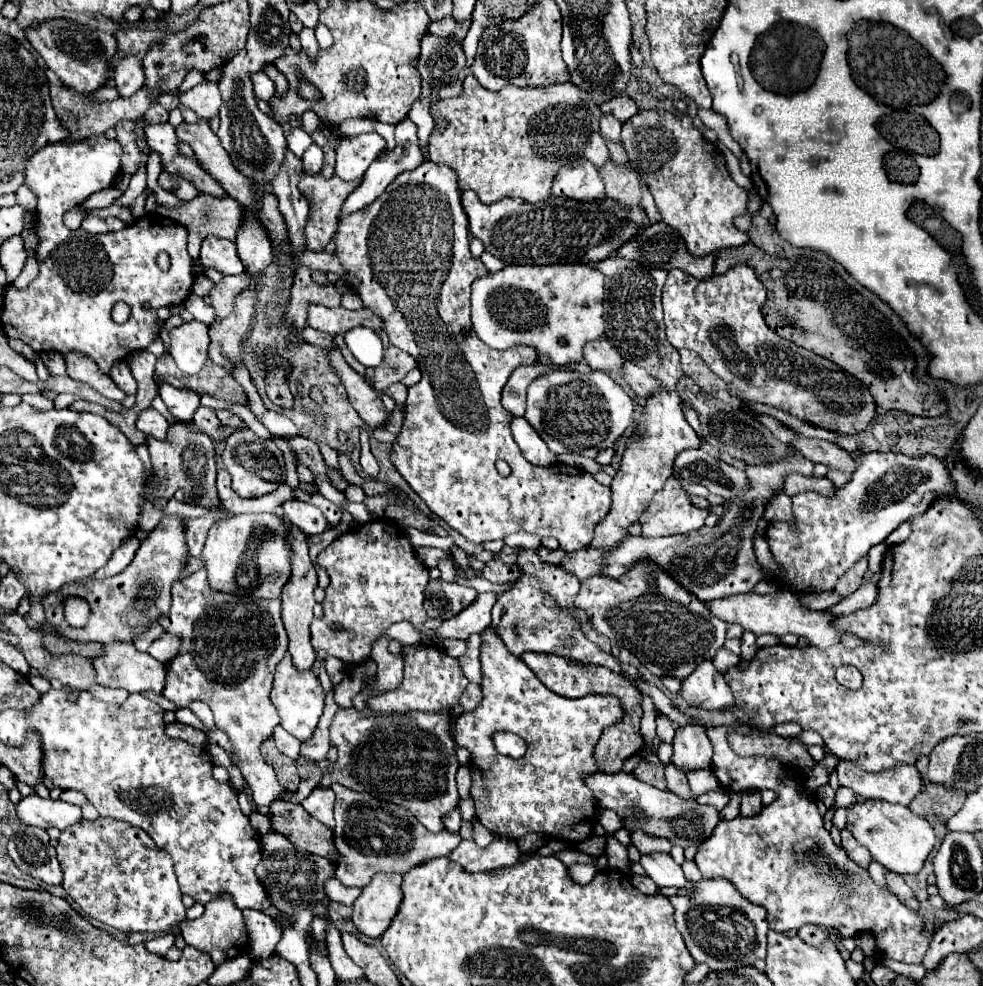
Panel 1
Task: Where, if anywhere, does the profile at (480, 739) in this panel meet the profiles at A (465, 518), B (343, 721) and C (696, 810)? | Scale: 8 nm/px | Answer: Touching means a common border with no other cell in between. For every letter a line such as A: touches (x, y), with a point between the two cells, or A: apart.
A: apart
B: touches (453, 736)
C: touches (590, 788)

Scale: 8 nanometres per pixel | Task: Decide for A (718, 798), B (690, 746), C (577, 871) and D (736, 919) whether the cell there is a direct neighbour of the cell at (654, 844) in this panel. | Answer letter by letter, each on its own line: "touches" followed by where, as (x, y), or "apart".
A: apart
B: apart
C: apart
D: apart

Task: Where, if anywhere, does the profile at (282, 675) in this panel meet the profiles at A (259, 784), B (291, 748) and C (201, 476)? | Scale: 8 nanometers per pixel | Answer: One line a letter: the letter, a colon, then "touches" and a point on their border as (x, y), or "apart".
A: touches (271, 689)
B: touches (290, 733)
C: apart

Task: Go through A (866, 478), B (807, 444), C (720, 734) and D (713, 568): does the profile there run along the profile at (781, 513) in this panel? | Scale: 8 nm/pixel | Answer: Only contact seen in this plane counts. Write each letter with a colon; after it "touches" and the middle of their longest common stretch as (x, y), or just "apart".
A: touches (792, 515)
B: apart
C: apart
D: touches (767, 502)

